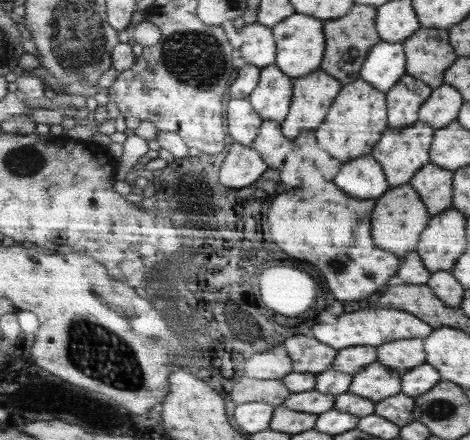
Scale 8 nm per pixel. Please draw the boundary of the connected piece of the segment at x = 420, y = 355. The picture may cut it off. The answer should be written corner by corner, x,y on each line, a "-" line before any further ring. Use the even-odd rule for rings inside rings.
402,339
396,343
386,343
384,347
378,347
378,363
400,371
422,366
427,362
422,343
424,339

